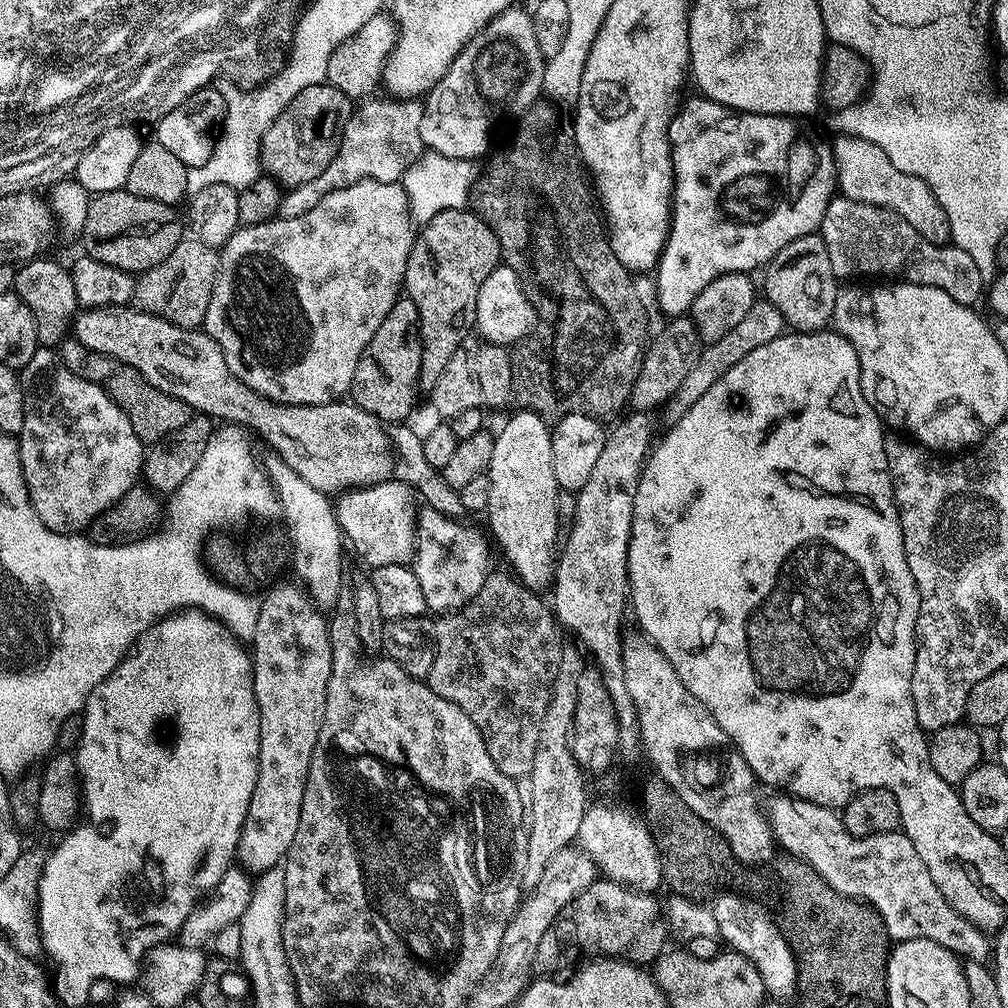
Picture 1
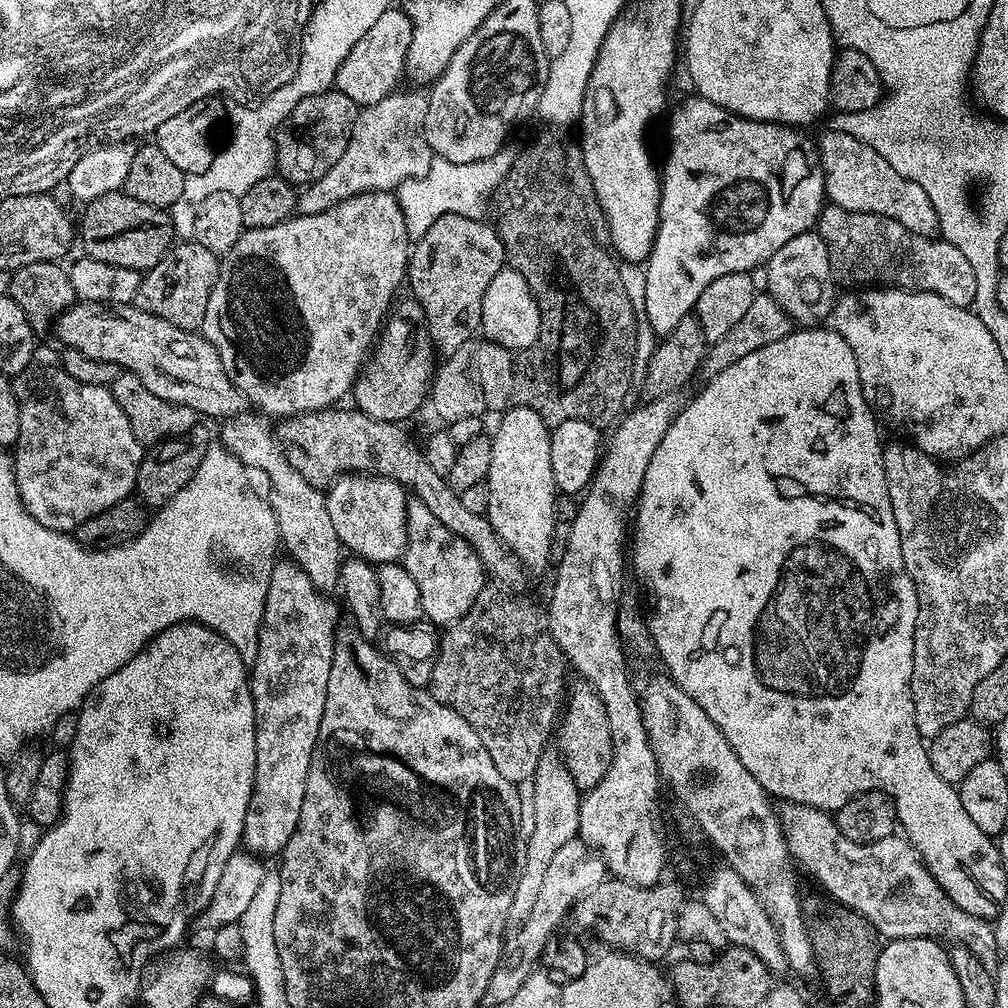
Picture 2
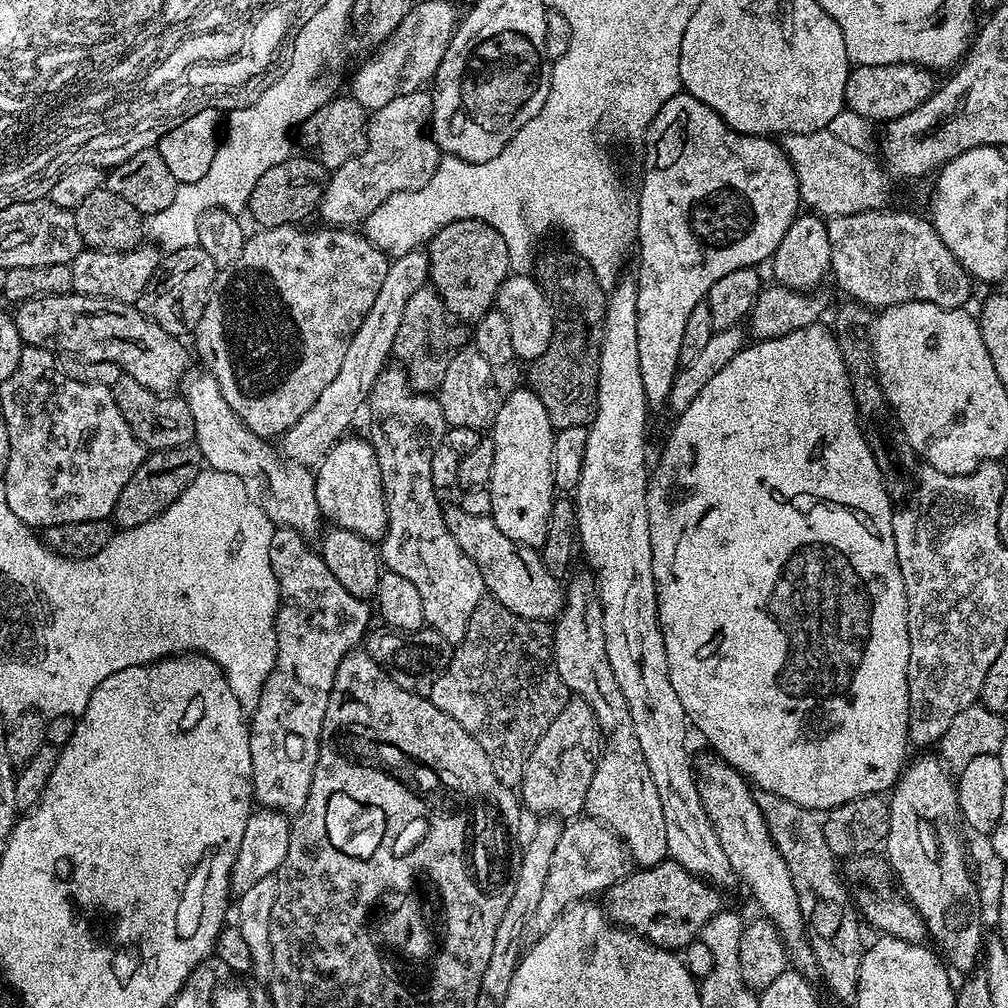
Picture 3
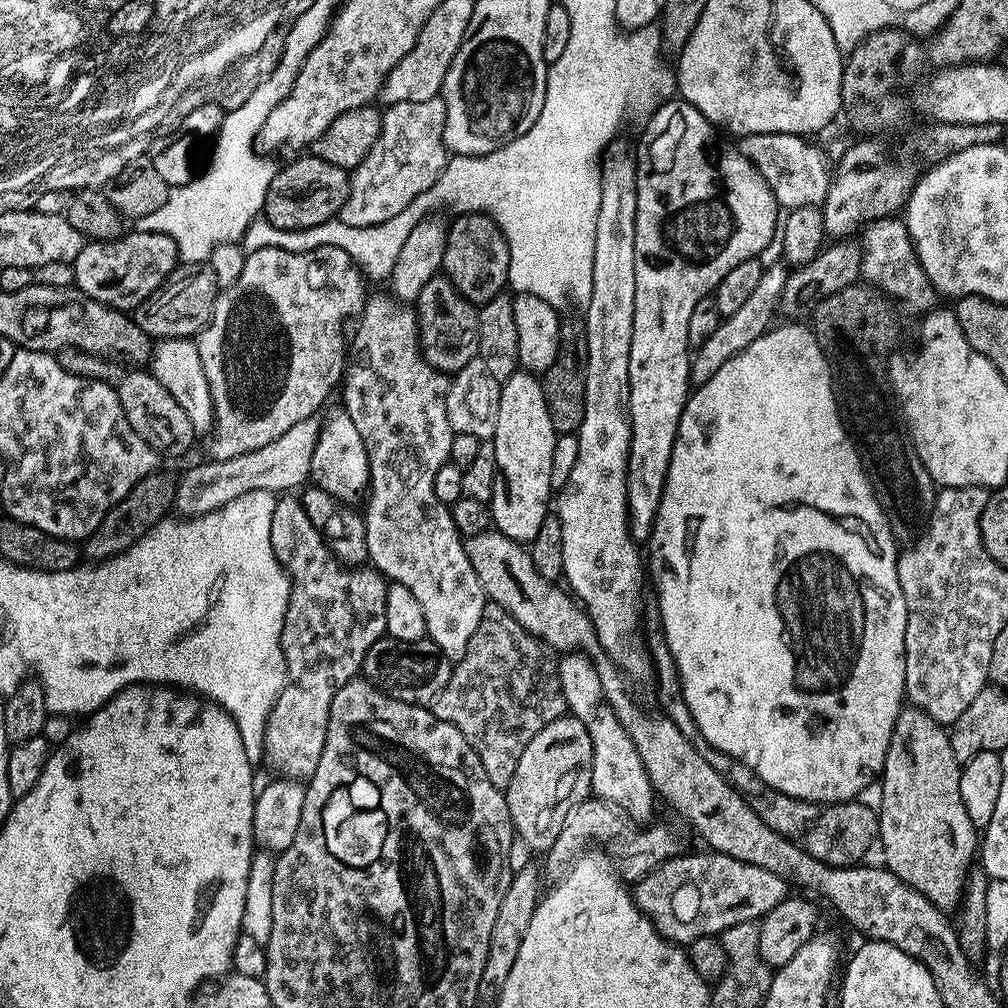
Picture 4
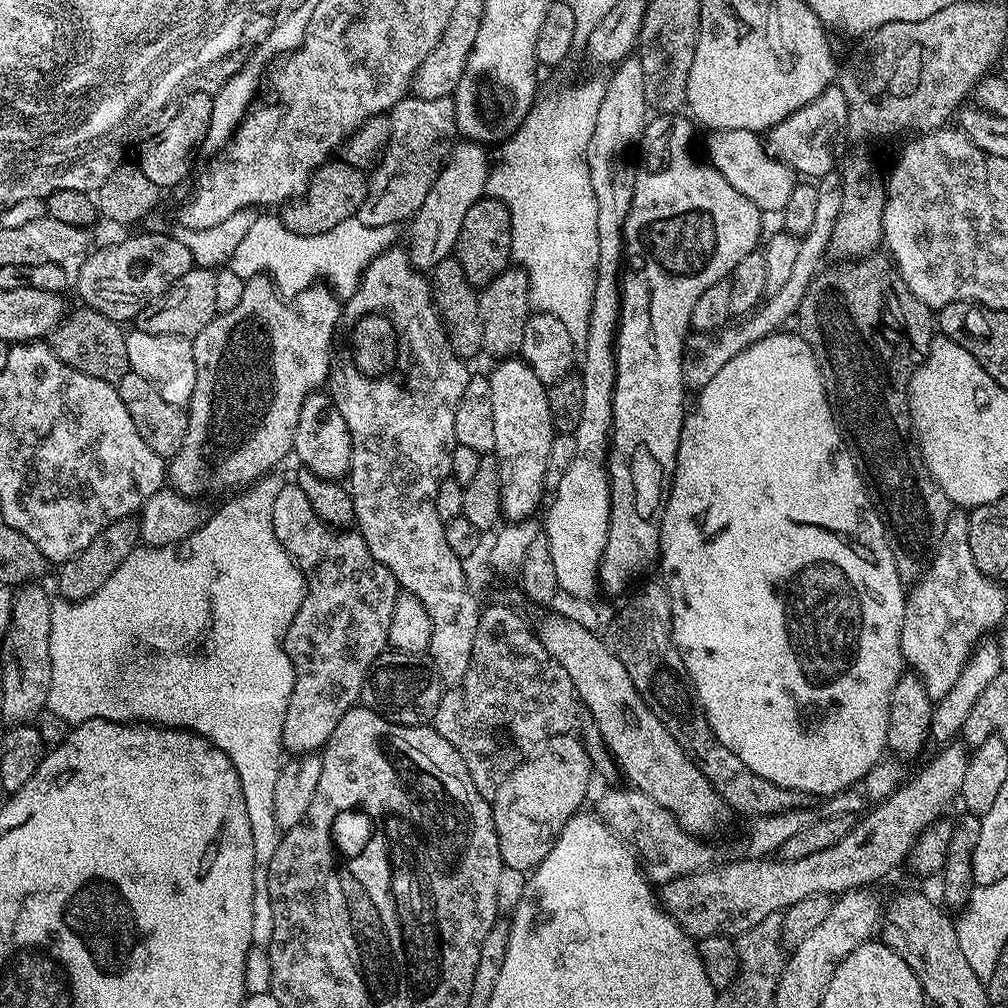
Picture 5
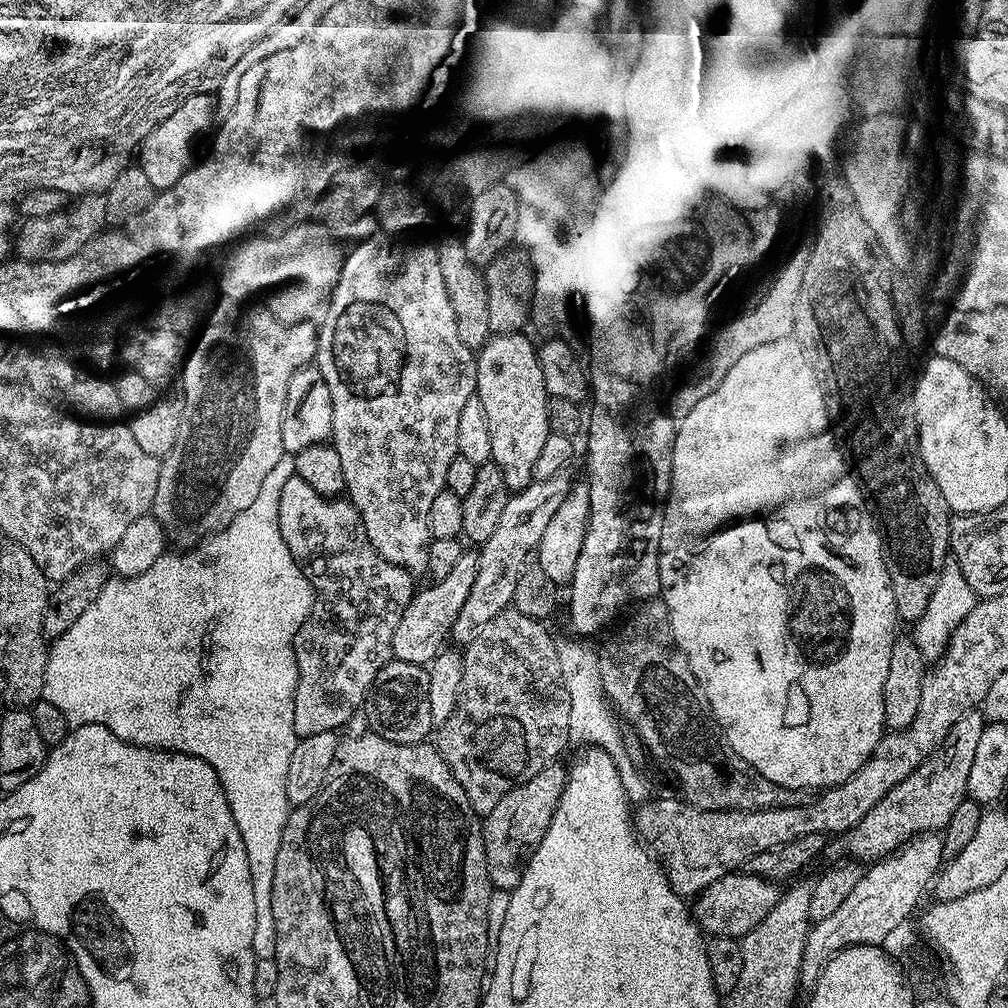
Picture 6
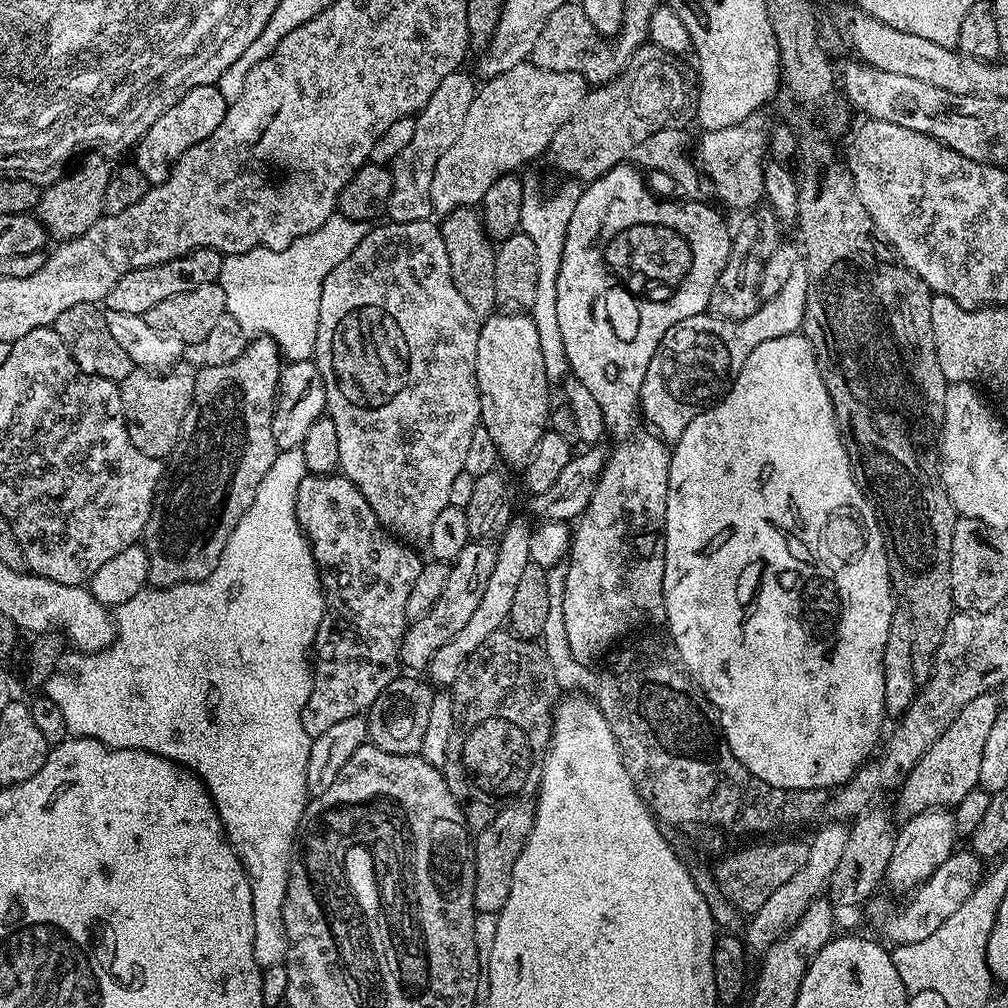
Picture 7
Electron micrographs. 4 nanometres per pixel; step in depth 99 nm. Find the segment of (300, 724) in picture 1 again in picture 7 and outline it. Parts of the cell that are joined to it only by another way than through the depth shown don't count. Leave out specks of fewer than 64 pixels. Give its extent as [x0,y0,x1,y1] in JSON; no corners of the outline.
[296,474,422,738]

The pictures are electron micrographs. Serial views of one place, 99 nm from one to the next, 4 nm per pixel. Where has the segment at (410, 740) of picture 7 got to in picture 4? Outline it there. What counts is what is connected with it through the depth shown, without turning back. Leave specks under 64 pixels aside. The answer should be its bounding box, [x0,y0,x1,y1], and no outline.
[363,638,454,705]

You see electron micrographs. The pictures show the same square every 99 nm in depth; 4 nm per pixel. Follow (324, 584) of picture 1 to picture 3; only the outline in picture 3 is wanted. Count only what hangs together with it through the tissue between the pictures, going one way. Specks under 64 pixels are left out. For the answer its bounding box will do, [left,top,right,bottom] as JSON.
[182,370,322,538]

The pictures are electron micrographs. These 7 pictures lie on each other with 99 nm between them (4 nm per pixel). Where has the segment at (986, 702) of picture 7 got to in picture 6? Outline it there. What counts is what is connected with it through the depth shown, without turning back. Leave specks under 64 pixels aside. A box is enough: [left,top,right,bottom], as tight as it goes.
[830,710,985,862]

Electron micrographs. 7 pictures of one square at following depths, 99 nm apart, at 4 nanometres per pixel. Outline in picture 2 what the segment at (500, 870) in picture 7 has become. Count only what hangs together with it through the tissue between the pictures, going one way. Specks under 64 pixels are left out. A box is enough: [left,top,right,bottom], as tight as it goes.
[558,690,612,790]

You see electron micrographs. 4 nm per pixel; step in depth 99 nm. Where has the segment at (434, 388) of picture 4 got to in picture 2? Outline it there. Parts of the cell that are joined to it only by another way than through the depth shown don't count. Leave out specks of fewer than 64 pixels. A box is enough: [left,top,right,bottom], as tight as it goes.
[402,498,486,626]

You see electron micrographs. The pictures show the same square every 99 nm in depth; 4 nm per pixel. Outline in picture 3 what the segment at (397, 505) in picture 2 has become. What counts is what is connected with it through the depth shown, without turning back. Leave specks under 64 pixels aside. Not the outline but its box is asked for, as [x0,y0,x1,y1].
[315,434,388,542]

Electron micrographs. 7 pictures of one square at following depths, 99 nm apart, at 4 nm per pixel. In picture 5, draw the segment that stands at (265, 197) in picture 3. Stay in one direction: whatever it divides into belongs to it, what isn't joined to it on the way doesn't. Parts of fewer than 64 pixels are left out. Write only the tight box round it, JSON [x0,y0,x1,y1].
[281,158,367,236]

